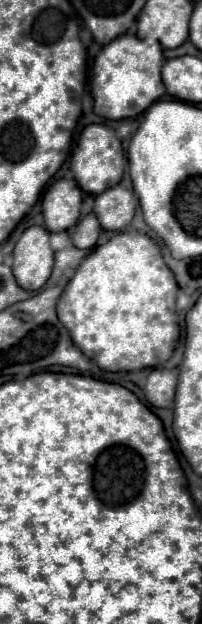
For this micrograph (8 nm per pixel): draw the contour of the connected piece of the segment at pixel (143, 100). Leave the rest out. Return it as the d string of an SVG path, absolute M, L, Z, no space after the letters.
M123 34L103 46L93 64L91 94L95 100L95 114L107 120L123 120L135 118L145 112L155 100L165 94L165 86L161 80L163 62L163 48L157 40L151 38L141 40L133 34Z

